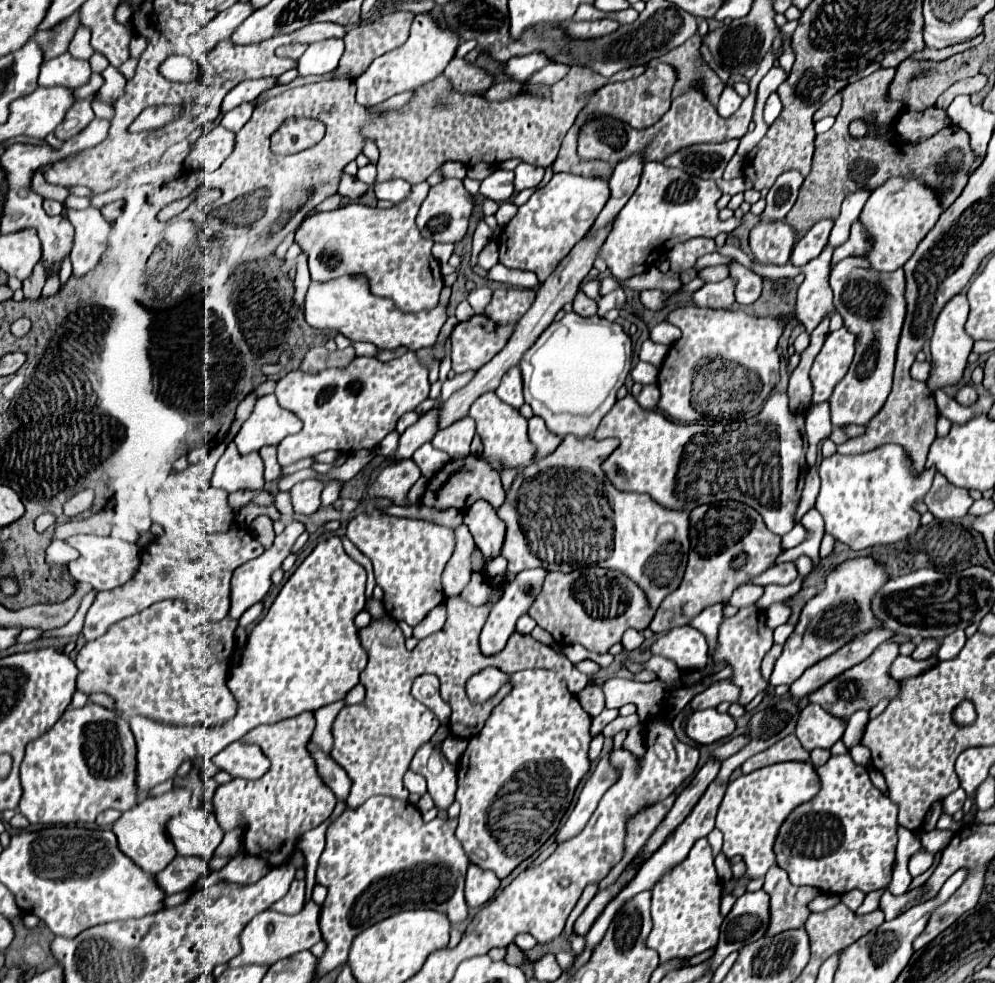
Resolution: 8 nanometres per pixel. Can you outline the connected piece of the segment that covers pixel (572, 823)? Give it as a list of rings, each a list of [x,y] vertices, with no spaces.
[[[609,753],[603,755],[593,771],[593,775],[587,779],[581,795],[579,795],[579,801],[573,809],[573,813],[569,815],[567,823],[557,831],[557,837],[555,841],[561,843],[561,841],[567,841],[575,835],[579,835],[579,831],[583,831],[583,825],[587,825],[591,813],[595,811],[599,799],[603,797],[603,793],[619,779],[619,769],[611,765],[609,761]]]

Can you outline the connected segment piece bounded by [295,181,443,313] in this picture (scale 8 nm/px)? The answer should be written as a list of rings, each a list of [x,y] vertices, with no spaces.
[[[423,181],[413,185],[409,197],[391,209],[351,203],[341,209],[325,211],[329,215],[313,215],[305,219],[295,241],[309,255],[311,279],[331,281],[343,275],[363,275],[377,297],[393,299],[405,313],[417,313],[419,309],[439,303],[443,275],[437,259],[431,255],[433,241],[423,239],[415,225],[417,211],[427,197],[427,191],[429,185]]]

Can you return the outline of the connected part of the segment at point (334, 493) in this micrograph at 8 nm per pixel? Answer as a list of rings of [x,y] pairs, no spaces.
[[[334,481],[326,484],[321,493],[320,507],[327,507],[329,505],[332,505],[333,501],[337,501],[341,487],[343,487],[343,481]]]

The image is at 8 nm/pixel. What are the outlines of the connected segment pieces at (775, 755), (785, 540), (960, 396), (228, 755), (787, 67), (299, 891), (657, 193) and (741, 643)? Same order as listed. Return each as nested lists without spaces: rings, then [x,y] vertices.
[[[795,735],[781,739],[779,743],[775,743],[771,749],[765,749],[763,753],[757,753],[755,757],[747,759],[741,767],[741,771],[747,775],[751,771],[757,771],[761,767],[767,765],[775,765],[775,763],[785,763],[785,761],[809,761],[809,751],[805,751],[799,745],[799,739]]]
[[[797,523],[787,535],[781,537],[781,549],[787,551],[787,549],[791,549],[791,547],[797,547],[797,545],[805,539],[805,535],[807,535],[807,531],[803,529],[801,523]]]
[[[965,385],[957,391],[955,395],[955,401],[959,401],[961,405],[973,405],[977,401],[977,391],[971,387],[971,385]]]
[[[235,741],[217,753],[213,763],[231,777],[241,779],[259,779],[269,771],[269,759],[263,751],[257,745],[243,745],[241,741]]]
[[[785,35],[783,55],[781,55],[781,59],[779,59],[779,67],[785,71],[785,75],[789,75],[789,73],[791,73],[791,67],[793,67],[793,53],[791,53],[789,43],[791,43],[791,37],[789,37],[789,35]]]
[[[293,881],[287,895],[283,899],[279,899],[273,907],[279,911],[279,913],[285,913],[285,915],[295,915],[303,909],[303,899],[305,899],[305,881]]]
[[[649,161],[643,167],[643,175],[641,175],[641,183],[639,183],[637,191],[627,201],[627,205],[619,211],[619,215],[617,215],[617,219],[613,223],[613,231],[609,233],[609,237],[607,237],[607,241],[605,241],[605,245],[603,245],[603,249],[601,249],[599,255],[609,263],[609,269],[613,273],[613,277],[617,281],[625,281],[629,277],[645,273],[657,259],[661,259],[677,243],[683,243],[683,241],[693,239],[693,237],[715,239],[719,233],[731,233],[743,221],[741,219],[721,221],[717,217],[717,199],[719,197],[721,197],[721,191],[719,191],[719,187],[717,187],[715,181],[683,173],[681,169],[665,167],[663,163]]]
[[[755,605],[739,609],[733,617],[725,619],[719,627],[717,647],[713,649],[711,659],[713,659],[713,663],[725,663],[733,669],[731,683],[741,689],[737,703],[743,707],[747,703],[751,703],[759,691],[767,689],[767,681],[761,677],[759,665],[761,665],[761,659],[765,657],[765,653],[771,649],[771,645],[773,645],[773,629],[769,629],[765,623],[765,611]]]

